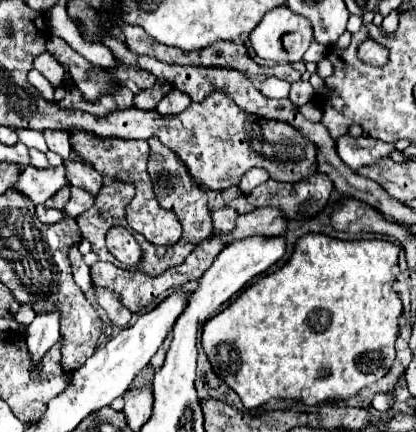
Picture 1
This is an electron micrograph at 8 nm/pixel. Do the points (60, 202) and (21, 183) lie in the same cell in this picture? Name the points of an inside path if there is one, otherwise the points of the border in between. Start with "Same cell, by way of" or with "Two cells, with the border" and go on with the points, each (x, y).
Two cells, with the border (45, 204), (46, 200), (49, 200), (50, 196), (53, 196), (56, 192), (58, 192), (60, 188), (69, 185)

